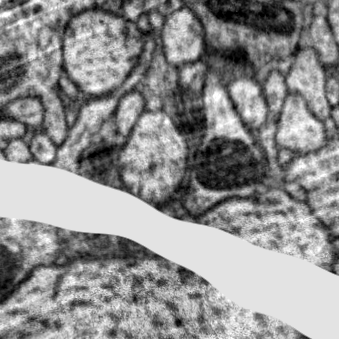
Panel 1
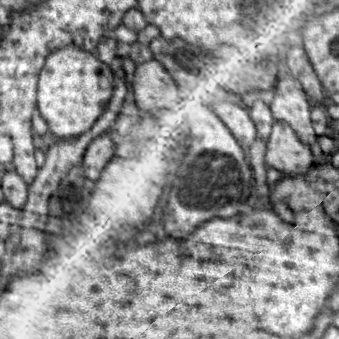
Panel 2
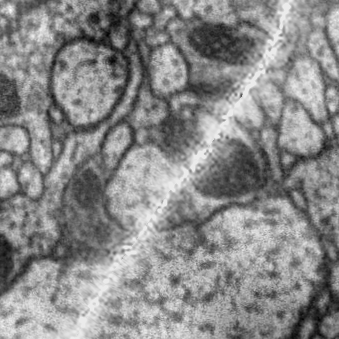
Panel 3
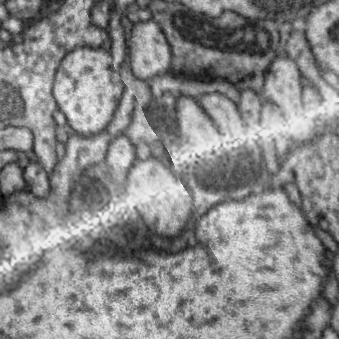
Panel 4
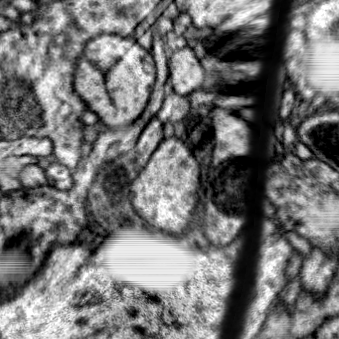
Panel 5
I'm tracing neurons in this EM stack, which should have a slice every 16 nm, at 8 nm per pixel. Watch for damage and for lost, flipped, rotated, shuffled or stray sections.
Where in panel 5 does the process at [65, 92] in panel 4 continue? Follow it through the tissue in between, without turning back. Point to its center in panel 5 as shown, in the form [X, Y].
[121, 81]

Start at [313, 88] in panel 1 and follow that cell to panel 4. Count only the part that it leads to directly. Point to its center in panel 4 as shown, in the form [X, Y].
[282, 85]

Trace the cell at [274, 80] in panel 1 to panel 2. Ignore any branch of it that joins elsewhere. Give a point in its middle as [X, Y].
[262, 115]

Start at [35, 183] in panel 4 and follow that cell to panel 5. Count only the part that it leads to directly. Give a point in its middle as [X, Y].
[60, 178]

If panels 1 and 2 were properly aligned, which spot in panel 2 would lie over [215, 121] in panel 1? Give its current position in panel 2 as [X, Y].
[204, 133]

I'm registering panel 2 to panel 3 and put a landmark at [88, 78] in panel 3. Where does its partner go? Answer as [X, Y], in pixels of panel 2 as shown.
[73, 88]

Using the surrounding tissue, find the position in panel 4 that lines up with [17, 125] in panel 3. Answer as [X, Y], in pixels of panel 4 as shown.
[22, 125]

